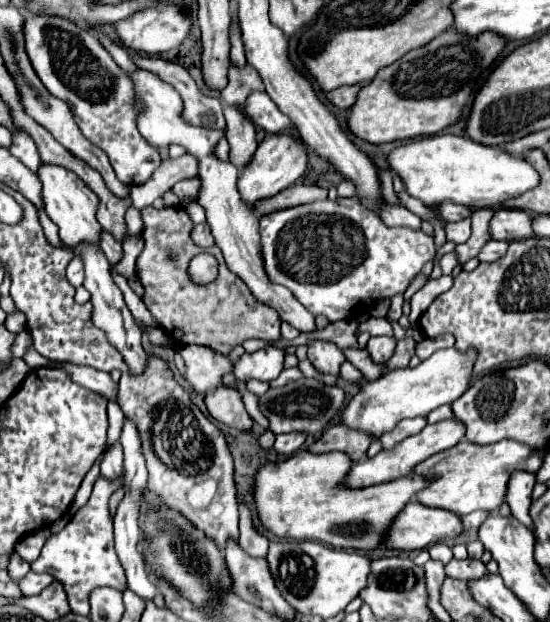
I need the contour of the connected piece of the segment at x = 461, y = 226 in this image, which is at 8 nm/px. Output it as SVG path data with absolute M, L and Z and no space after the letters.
M462 219L458 223L446 223L444 225L446 235L454 243L466 243L470 237L470 219Z

